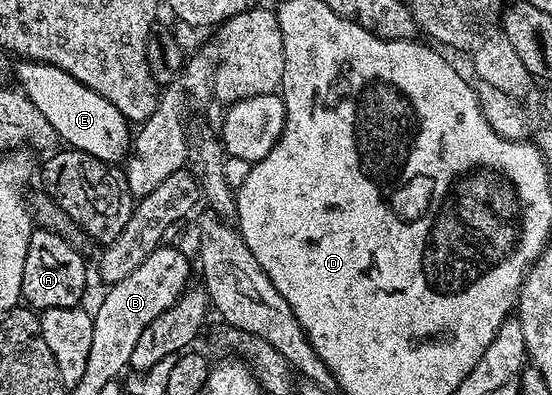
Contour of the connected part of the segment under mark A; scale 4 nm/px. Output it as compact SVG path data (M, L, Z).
M36 229L28 241L28 257L24 257L24 277L22 278L22 299L31 308L39 312L57 307L76 307L83 302L82 294L86 291L86 263L82 260L83 252L74 247L62 235L54 231Z

